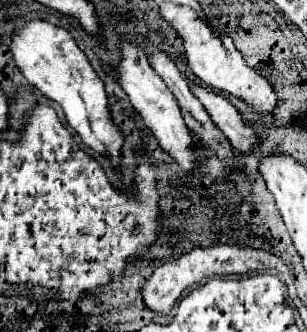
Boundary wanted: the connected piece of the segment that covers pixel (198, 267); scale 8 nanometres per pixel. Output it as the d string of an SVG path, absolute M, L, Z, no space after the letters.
M218 244L218 246L208 246L208 248L194 248L192 252L170 260L154 270L150 280L142 286L142 298L146 308L158 314L170 314L172 306L180 298L180 294L190 288L192 284L212 278L212 276L230 276L230 274L248 274L248 272L280 272L282 260L272 256L270 252L264 250L254 250L254 248L242 248L242 246L228 246L228 244Z

